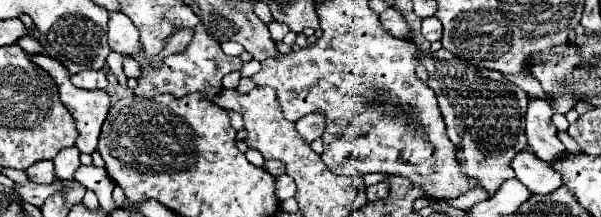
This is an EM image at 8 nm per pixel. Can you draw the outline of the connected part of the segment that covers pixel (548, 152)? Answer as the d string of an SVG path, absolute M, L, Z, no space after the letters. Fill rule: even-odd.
M531 100L529 110L525 114L525 136L527 144L533 150L537 158L541 158L547 164L553 164L555 160L563 160L567 156L565 146L557 138L557 128L551 122L551 106L545 100Z

